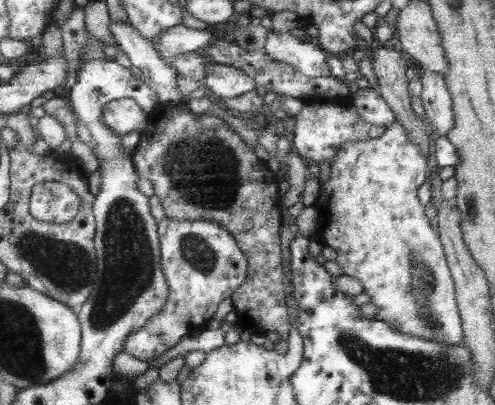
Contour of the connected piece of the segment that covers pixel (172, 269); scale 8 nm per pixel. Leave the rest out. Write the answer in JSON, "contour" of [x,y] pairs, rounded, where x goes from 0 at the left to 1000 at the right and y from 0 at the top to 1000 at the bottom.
{"contour":[[[333,536],[319,551],[327,664],[341,699],[343,731],[329,765],[279,822],[267,825],[251,862],[281,889],[307,891],[345,864],[370,832],[392,825],[430,785],[442,751],[465,736],[503,681],[503,640],[481,595],[442,551],[370,546]]]}

